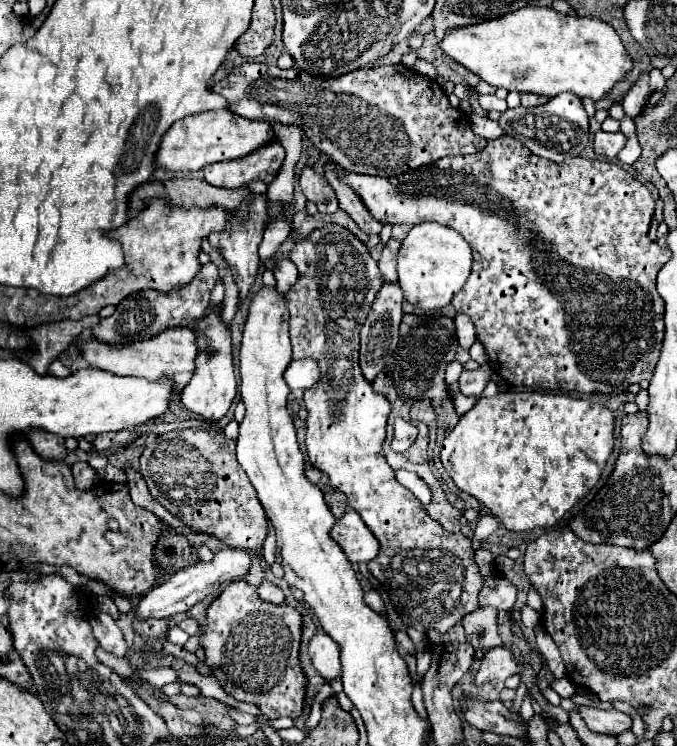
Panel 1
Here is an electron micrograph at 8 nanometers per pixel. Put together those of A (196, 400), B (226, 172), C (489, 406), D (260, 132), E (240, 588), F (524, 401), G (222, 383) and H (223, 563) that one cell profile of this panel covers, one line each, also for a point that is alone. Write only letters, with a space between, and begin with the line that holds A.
A G
B
C F
D
E
H

